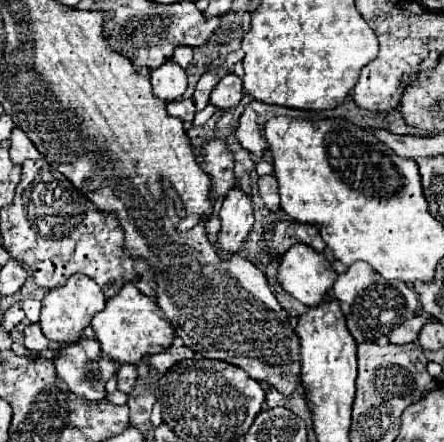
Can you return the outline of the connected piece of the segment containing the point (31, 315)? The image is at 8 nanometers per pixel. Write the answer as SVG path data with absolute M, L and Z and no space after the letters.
M26 299L20 302L22 309L24 310L26 317L31 323L39 321L41 312L41 302L33 299Z

